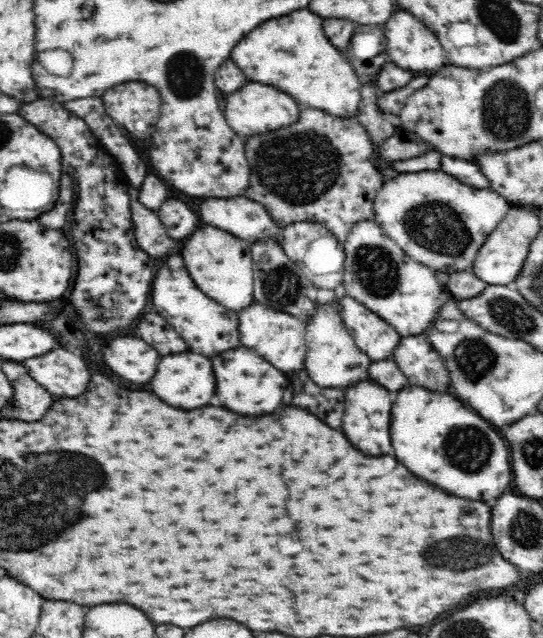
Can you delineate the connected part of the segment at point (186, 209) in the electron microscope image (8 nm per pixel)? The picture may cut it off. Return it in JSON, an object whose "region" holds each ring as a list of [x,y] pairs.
{"region":[[[167,200],[156,211],[167,234],[174,239],[191,236],[199,226],[200,217],[197,216],[195,206],[187,206],[179,200]]]}

